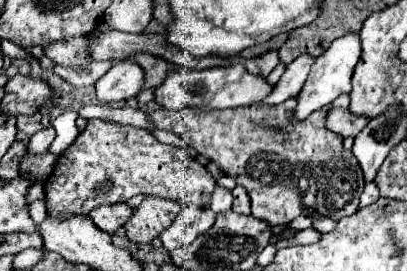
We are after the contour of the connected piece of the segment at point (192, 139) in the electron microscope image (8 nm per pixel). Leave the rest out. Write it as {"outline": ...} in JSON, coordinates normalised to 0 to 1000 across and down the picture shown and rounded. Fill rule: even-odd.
{"outline":[[[732,351],[703,365],[693,387],[614,387],[614,395],[580,395],[550,410],[516,410],[516,402],[383,402],[364,432],[383,476],[418,483],[437,498],[462,542],[477,542],[486,565],[526,594],[555,646],[565,646],[585,683],[604,690],[619,734],[619,793],[634,808],[658,815],[663,830],[698,830],[737,793],[762,793],[771,808],[840,808],[880,771],[880,720],[894,690],[889,624],[865,572],[840,542],[840,506],[821,506],[801,476],[801,410],[806,395],[781,402],[752,446],[722,446],[722,402],[732,380]]]}

